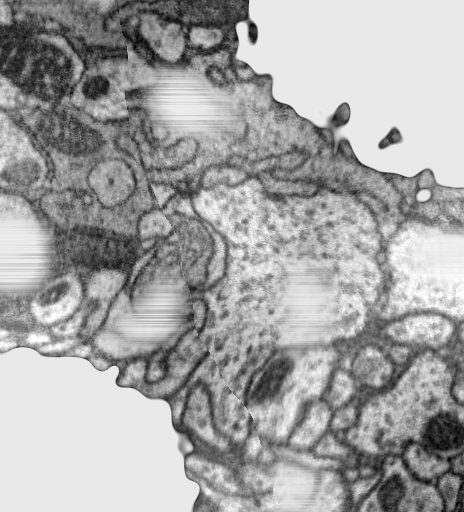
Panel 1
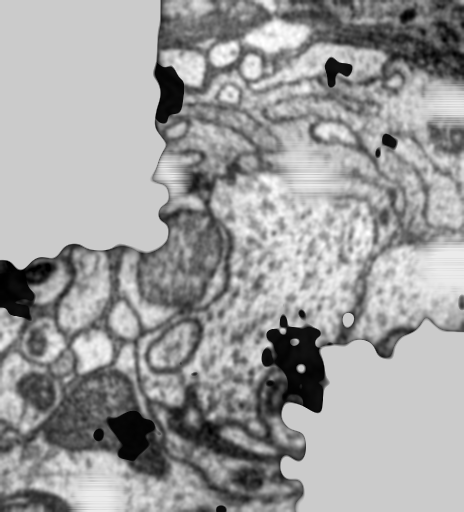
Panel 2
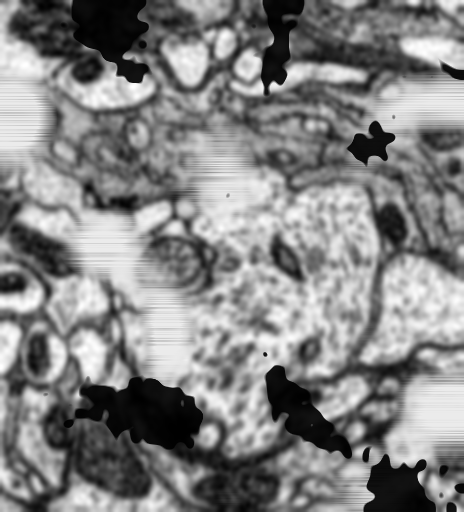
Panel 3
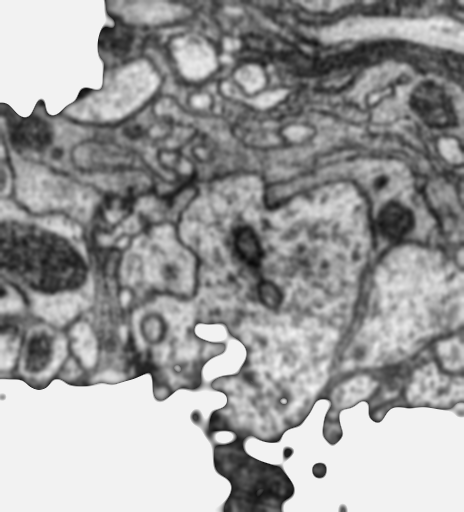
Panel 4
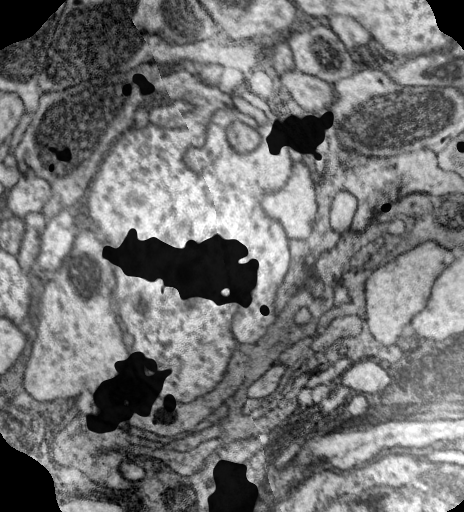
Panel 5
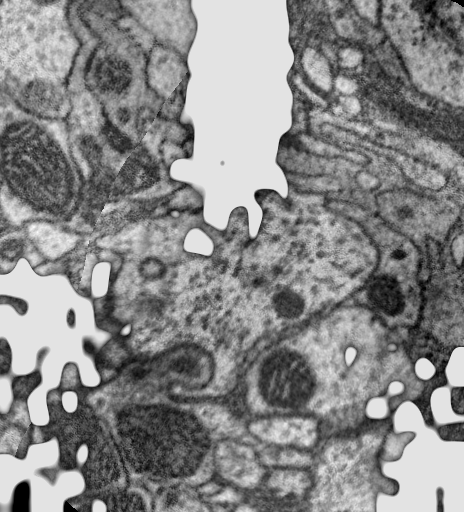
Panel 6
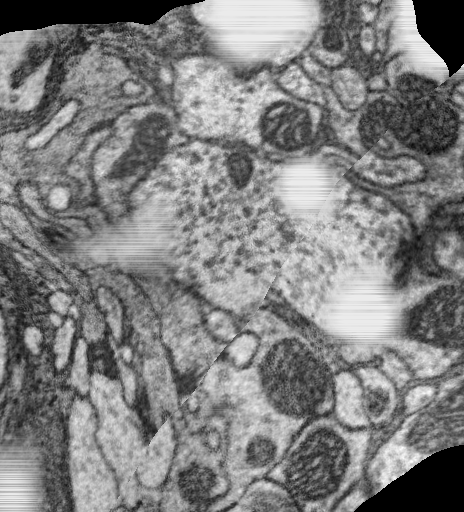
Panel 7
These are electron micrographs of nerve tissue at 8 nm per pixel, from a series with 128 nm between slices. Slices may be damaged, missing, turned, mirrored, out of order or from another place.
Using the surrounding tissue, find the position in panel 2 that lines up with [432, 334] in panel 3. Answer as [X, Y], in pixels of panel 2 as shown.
[408, 320]

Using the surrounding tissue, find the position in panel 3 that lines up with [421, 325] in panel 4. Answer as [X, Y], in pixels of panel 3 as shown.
[416, 331]

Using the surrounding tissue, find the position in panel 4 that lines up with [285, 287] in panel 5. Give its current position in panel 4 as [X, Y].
[197, 198]

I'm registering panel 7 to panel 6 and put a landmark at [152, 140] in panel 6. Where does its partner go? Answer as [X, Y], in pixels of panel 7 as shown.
[244, 381]

